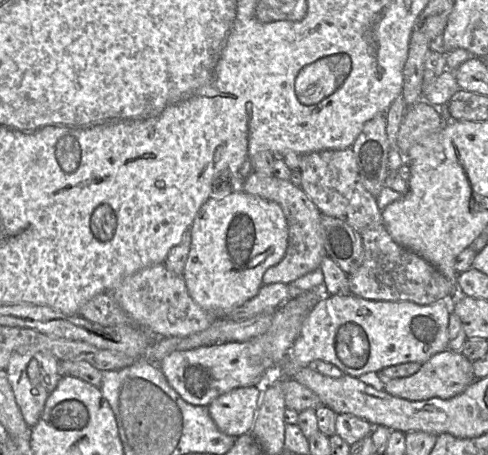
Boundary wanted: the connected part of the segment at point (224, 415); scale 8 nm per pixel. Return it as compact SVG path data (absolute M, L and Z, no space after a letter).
M261 386L233 389L208 405L208 411L217 428L237 438L251 431L260 401Z

